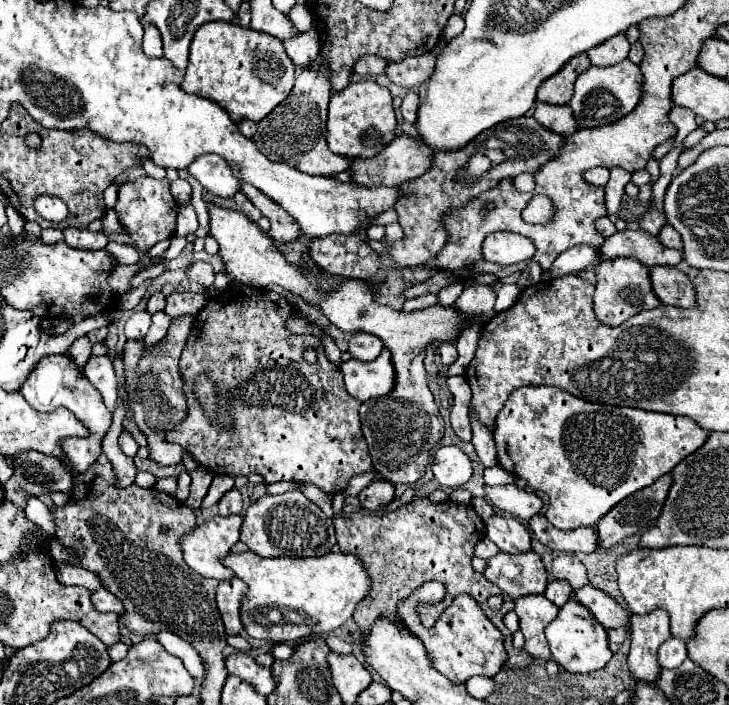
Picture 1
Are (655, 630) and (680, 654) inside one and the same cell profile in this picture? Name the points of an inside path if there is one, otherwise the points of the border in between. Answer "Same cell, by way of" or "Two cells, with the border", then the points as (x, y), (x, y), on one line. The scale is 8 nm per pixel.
Two cells, with the border (661, 669), (657, 660), (658, 647), (660, 647), (660, 645), (662, 645), (664, 641), (671, 639), (673, 636)

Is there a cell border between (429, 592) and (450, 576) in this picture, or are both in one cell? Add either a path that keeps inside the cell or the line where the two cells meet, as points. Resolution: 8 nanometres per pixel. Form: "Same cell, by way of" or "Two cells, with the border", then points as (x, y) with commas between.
Two cells, with the border (403, 624), (398, 605), (416, 591), (418, 587), (424, 585), (424, 583), (432, 580), (443, 584), (445, 587), (445, 597), (442, 601)

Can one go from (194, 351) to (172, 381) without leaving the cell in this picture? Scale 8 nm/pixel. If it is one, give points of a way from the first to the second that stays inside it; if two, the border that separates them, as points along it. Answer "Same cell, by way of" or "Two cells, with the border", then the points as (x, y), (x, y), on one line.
Two cells, with the border (184, 419), (187, 415), (186, 384), (182, 377), (179, 362), (182, 351), (184, 351), (184, 347), (186, 347), (186, 343), (190, 338), (195, 316)

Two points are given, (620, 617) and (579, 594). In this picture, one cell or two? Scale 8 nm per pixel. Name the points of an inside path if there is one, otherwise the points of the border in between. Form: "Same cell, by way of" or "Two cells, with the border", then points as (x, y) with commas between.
Same cell, by way of (599, 597)

